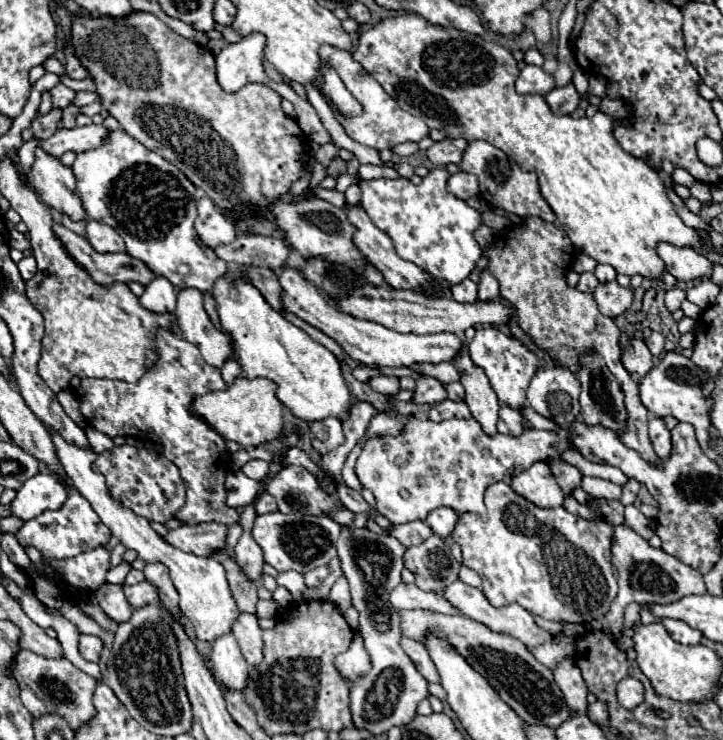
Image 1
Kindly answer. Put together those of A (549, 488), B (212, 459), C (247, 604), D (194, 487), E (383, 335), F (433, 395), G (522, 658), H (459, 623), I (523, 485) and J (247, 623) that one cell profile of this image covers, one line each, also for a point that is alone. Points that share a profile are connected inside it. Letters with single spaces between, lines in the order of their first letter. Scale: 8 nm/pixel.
A I
B D
C
E
F
G H
J

